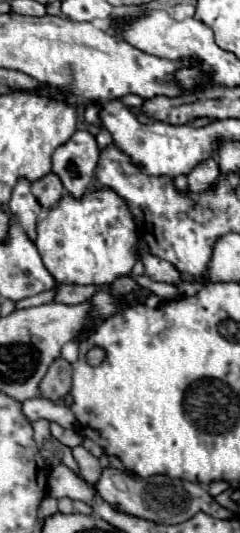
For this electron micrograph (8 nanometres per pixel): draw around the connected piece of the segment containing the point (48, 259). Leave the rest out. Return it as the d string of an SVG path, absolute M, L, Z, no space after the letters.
M112 190L88 192L84 198L76 200L64 196L58 202L58 208L50 210L46 220L38 224L36 248L42 256L46 270L54 276L56 284L94 284L110 286L122 276L130 276L141 288L152 292L164 300L172 300L179 293L176 285L156 282L148 276L134 277L132 266L138 260L138 238L134 232L134 220L128 212L126 202Z

